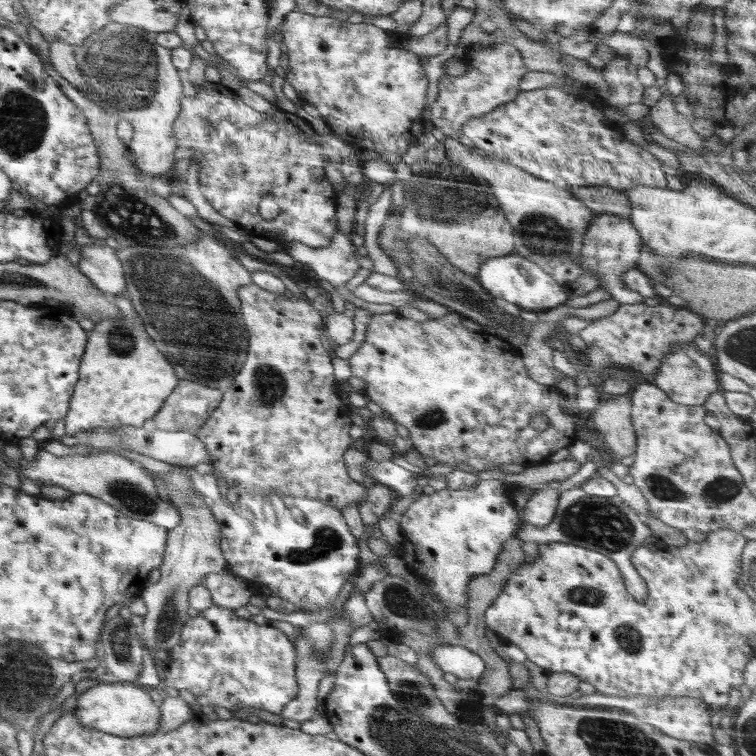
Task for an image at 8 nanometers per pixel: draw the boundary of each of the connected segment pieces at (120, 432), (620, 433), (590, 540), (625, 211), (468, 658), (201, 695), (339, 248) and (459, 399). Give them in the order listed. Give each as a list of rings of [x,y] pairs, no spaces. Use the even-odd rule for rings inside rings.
[[[120,425],[120,427],[116,429],[96,427],[90,429],[90,431],[80,431],[80,433],[74,433],[74,435],[65,435],[60,438],[60,441],[62,444],[71,447],[92,446],[92,448],[96,448],[96,450],[112,450],[112,448],[134,450],[134,452],[140,452],[140,454],[150,456],[150,458],[182,467],[194,468],[199,464],[207,464],[214,469],[215,466],[215,461],[212,455],[207,452],[206,445],[204,445],[195,434],[184,430],[168,432],[154,429],[149,432],[142,426],[134,427],[132,425]]]
[[[624,395],[605,398],[589,415],[592,426],[617,459],[636,452],[637,436],[631,420],[631,400]]]
[[[579,486],[572,487],[560,494],[559,506],[552,522],[546,526],[532,526],[522,520],[522,528],[514,537],[522,542],[576,543],[588,550],[596,549],[596,552],[610,558],[621,570],[627,592],[632,598],[643,601],[648,597],[646,583],[632,564],[631,558],[638,545],[649,543],[653,538],[652,529],[618,495],[612,498],[590,496]]]
[[[568,186],[566,190],[580,199],[588,208],[599,214],[616,214],[629,216],[632,205],[624,191],[594,186]]]
[[[434,645],[432,662],[443,670],[450,672],[457,678],[480,680],[484,673],[484,660],[475,652],[462,645]]]
[[[212,604],[206,611],[190,617],[184,623],[178,644],[171,650],[171,662],[160,684],[174,693],[190,690],[198,701],[197,712],[204,713],[219,706],[232,713],[236,708],[254,708],[280,714],[299,694],[295,668],[296,650],[288,628],[277,624],[258,625],[254,621],[237,617],[234,609]]]
[[[338,229],[328,246],[312,248],[298,241],[288,241],[284,244],[284,251],[334,287],[344,286],[360,270],[351,238]]]
[[[448,312],[442,318],[430,319],[423,323],[402,317],[400,313],[382,313],[372,315],[366,331],[366,340],[354,355],[347,360],[351,369],[351,376],[366,381],[367,401],[376,403],[383,411],[384,416],[398,426],[404,426],[409,432],[409,438],[423,456],[436,458],[436,465],[449,465],[457,470],[468,471],[477,475],[479,472],[492,471],[502,464],[518,464],[525,467],[543,464],[549,461],[549,457],[562,448],[567,448],[576,440],[576,427],[574,417],[568,415],[561,406],[561,395],[553,385],[540,384],[528,375],[526,366],[520,359],[520,349],[512,347],[498,336],[483,338],[479,333],[466,329],[462,325],[462,316],[455,312]],[[544,414],[548,418],[549,426],[543,431],[537,431],[530,425],[532,416]]]

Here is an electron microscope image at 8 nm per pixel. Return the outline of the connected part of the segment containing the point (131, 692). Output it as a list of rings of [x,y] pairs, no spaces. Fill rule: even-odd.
[[[104,677],[97,686],[82,692],[76,698],[73,712],[82,726],[126,738],[154,734],[160,721],[160,706],[144,687],[134,682],[120,683],[109,677]]]

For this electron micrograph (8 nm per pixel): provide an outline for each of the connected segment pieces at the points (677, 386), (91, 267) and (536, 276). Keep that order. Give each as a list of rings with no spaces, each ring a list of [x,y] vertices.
[[[693,342],[681,345],[676,351],[667,355],[655,375],[655,385],[660,388],[673,402],[682,406],[703,406],[705,399],[720,390],[716,364],[709,356],[696,351]]]
[[[92,242],[82,246],[78,268],[104,294],[113,296],[127,290],[122,262],[107,244]]]
[[[512,252],[496,258],[490,258],[482,263],[482,268],[476,277],[491,296],[504,298],[506,302],[516,304],[525,310],[548,310],[563,304],[567,298],[560,286],[547,272],[527,258]]]

